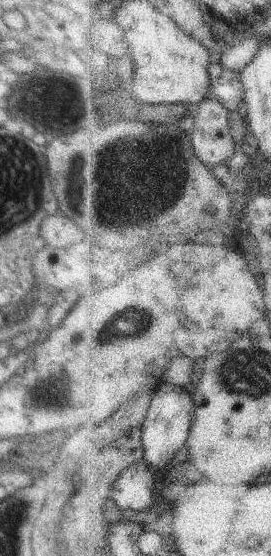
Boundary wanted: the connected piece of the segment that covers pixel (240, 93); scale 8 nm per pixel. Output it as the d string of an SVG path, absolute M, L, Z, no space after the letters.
M223 70L220 77L213 79L211 94L222 101L230 112L241 110L246 103L246 89L242 80L242 72Z

